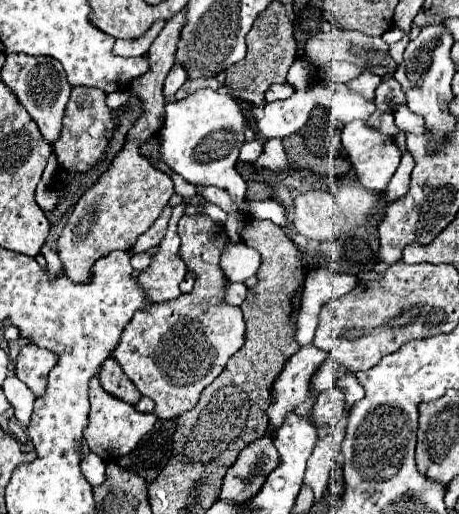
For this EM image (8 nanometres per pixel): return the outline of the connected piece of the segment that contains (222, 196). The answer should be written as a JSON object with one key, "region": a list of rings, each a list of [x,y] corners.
{"region":[[[199,187],[197,191],[199,191],[205,199],[209,199],[211,203],[217,203],[223,211],[227,211],[227,213],[237,211],[237,205],[233,203],[233,199],[229,197],[229,193],[227,193],[227,191],[217,189],[217,187]]]}

